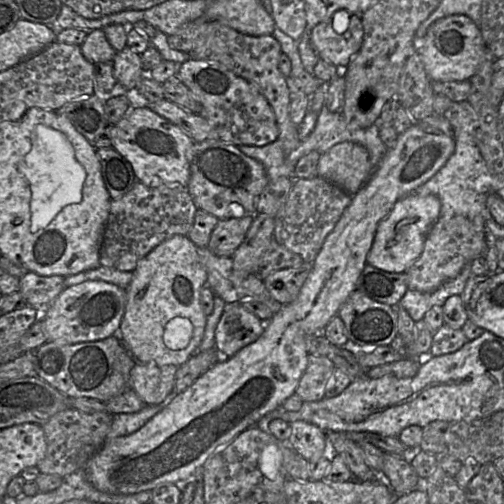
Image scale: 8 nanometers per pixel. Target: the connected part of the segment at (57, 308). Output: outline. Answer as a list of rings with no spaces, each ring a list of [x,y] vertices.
[[[85,281],[65,288],[47,307],[40,310],[40,319],[48,341],[76,344],[97,341],[119,333],[125,313],[126,290],[105,281]]]

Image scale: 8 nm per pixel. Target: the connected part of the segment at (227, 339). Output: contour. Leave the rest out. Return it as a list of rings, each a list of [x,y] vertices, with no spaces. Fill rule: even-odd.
[[[240,302],[225,303],[215,329],[215,349],[219,359],[227,359],[240,349],[256,341],[265,328],[255,315],[242,307]]]

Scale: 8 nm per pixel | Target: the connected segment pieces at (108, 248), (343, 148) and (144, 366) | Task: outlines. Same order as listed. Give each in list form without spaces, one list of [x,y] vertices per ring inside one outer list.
[[[136,181],[132,188],[118,199],[112,199],[108,220],[105,226],[102,244],[100,247],[100,265],[115,268],[120,271],[132,272],[144,256],[156,246],[173,235],[186,235],[194,223],[197,208],[184,186],[149,187]]]
[[[341,142],[321,154],[318,176],[355,195],[363,183],[368,183],[371,163],[367,149],[353,142]]]
[[[137,362],[130,373],[130,388],[146,404],[157,405],[172,392],[177,366]]]

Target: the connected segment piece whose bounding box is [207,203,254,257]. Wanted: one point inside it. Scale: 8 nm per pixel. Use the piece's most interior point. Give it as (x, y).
(228, 234)

